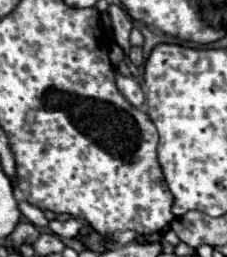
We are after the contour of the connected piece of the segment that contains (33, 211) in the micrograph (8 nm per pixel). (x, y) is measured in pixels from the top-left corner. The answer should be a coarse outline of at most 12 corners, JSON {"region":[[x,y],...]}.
{"region":[[27,201],[19,203],[21,214],[37,227],[47,227],[44,211]]}

